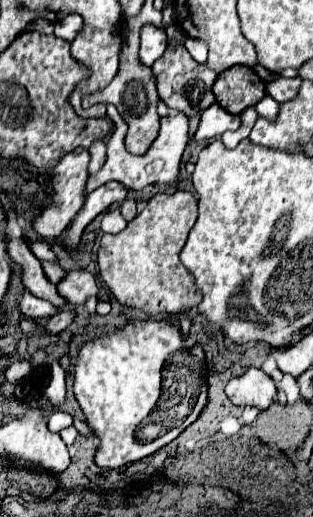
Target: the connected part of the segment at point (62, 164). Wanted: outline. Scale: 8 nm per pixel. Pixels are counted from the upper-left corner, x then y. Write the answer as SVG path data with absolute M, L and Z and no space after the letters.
M79 147L71 153L67 153L55 167L55 173L53 173L53 181L55 181L55 193L53 193L53 199L51 199L51 207L47 207L45 211L41 211L41 215L35 217L35 231L39 235L43 235L45 239L55 239L61 235L61 231L75 219L75 215L79 213L81 205L85 203L87 199L87 193L85 193L85 185L87 185L87 179L89 179L89 151Z

